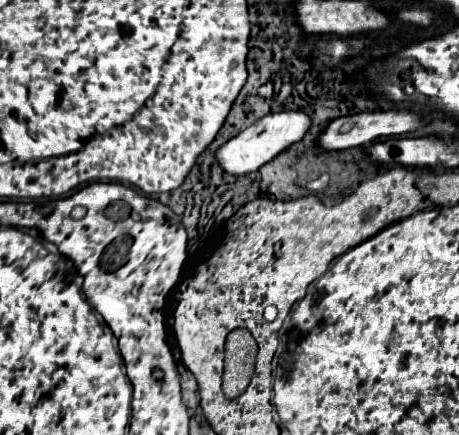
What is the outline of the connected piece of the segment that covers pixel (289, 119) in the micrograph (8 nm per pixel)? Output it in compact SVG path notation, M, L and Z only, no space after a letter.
M304 112L268 114L268 116L260 118L260 120L256 120L252 126L238 132L234 138L226 140L214 152L214 160L226 174L232 174L232 176L242 176L242 174L256 172L262 164L270 162L278 152L286 150L294 142L300 142L304 138L308 126L310 126L310 118Z

